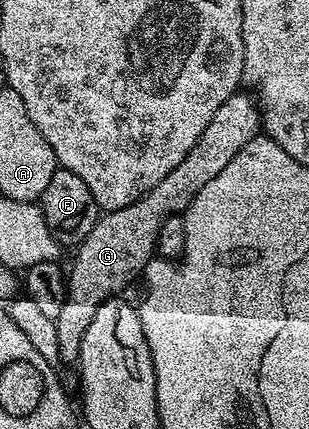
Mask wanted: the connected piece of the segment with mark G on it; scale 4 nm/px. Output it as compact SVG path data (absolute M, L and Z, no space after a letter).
M235 93L232 97L228 97L228 101L224 101L224 105L220 105L220 109L216 109L212 121L208 121L208 129L204 129L204 133L200 133L200 141L196 141L196 145L192 145L188 157L184 157L184 161L180 161L180 165L176 165L176 169L172 169L172 173L168 173L168 177L164 177L164 181L160 181L147 195L142 195L136 201L132 201L132 205L128 205L124 209L105 212L96 221L92 233L88 233L88 237L84 237L84 241L78 244L73 252L73 255L75 254L74 264L68 267L64 309L60 309L60 317L53 319L58 342L58 358L63 364L65 362L70 365L77 364L80 341L84 341L84 332L92 323L92 317L98 306L104 301L115 298L121 292L118 290L125 283L132 282L137 275L139 278L145 272L146 264L155 258L158 234L164 221L168 221L168 217L173 215L182 215L190 206L191 201L196 199L200 192L205 191L207 185L213 183L214 178L221 175L224 168L229 167L230 162L238 158L241 151L246 150L246 146L259 138L262 131L260 108L251 96L249 99L248 96L242 94Z

